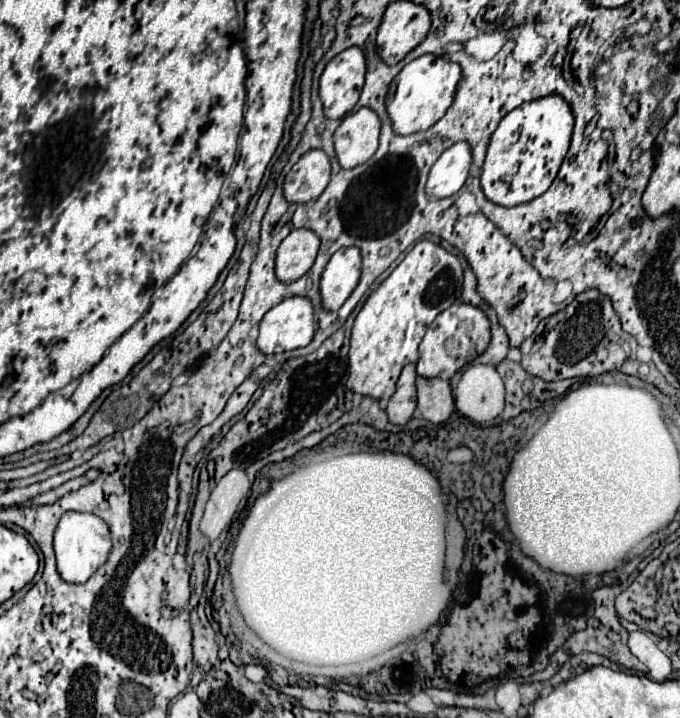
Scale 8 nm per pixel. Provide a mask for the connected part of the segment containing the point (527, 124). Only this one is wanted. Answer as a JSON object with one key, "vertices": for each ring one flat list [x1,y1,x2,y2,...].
{"vertices":[[558,94,542,96,542,100,528,100,506,114,490,138,480,174,480,184,486,198,500,206,518,206,544,194,570,148,572,128,572,108]]}

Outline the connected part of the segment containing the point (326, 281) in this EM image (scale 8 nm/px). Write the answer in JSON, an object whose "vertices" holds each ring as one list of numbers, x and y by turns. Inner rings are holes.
{"vertices":[[340,248,334,252,330,262,326,264,322,272,320,292,324,298,326,310,338,310,344,300,354,292,358,280,360,280,360,268,362,268,362,254,360,248]]}

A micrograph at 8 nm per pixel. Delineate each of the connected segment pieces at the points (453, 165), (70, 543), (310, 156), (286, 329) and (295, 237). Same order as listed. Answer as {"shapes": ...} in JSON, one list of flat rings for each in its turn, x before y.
{"shapes":[[[458,142,450,146,430,170,426,182,426,194,430,198,446,198,456,194,466,182,470,166,472,166,470,144]],[[66,512,60,518,54,532,54,550,56,550,58,572,66,582,72,584,86,582,106,562,110,548,112,548,110,530,102,518,86,512]],[[322,150,306,152,284,180,284,196,288,202,306,204,316,200,330,182,330,160]],[[292,296,264,314,256,346,264,354,276,354,308,346,312,338,314,306,304,296]],[[308,228,292,230,276,252,276,278,282,282,294,282,302,278,314,264,320,240]]]}

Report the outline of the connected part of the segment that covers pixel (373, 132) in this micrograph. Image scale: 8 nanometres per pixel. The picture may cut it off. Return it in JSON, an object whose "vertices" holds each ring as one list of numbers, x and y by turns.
{"vertices":[[360,108,348,114,334,132,336,158,342,168,354,168,372,158,378,148,380,120,374,110]]}

